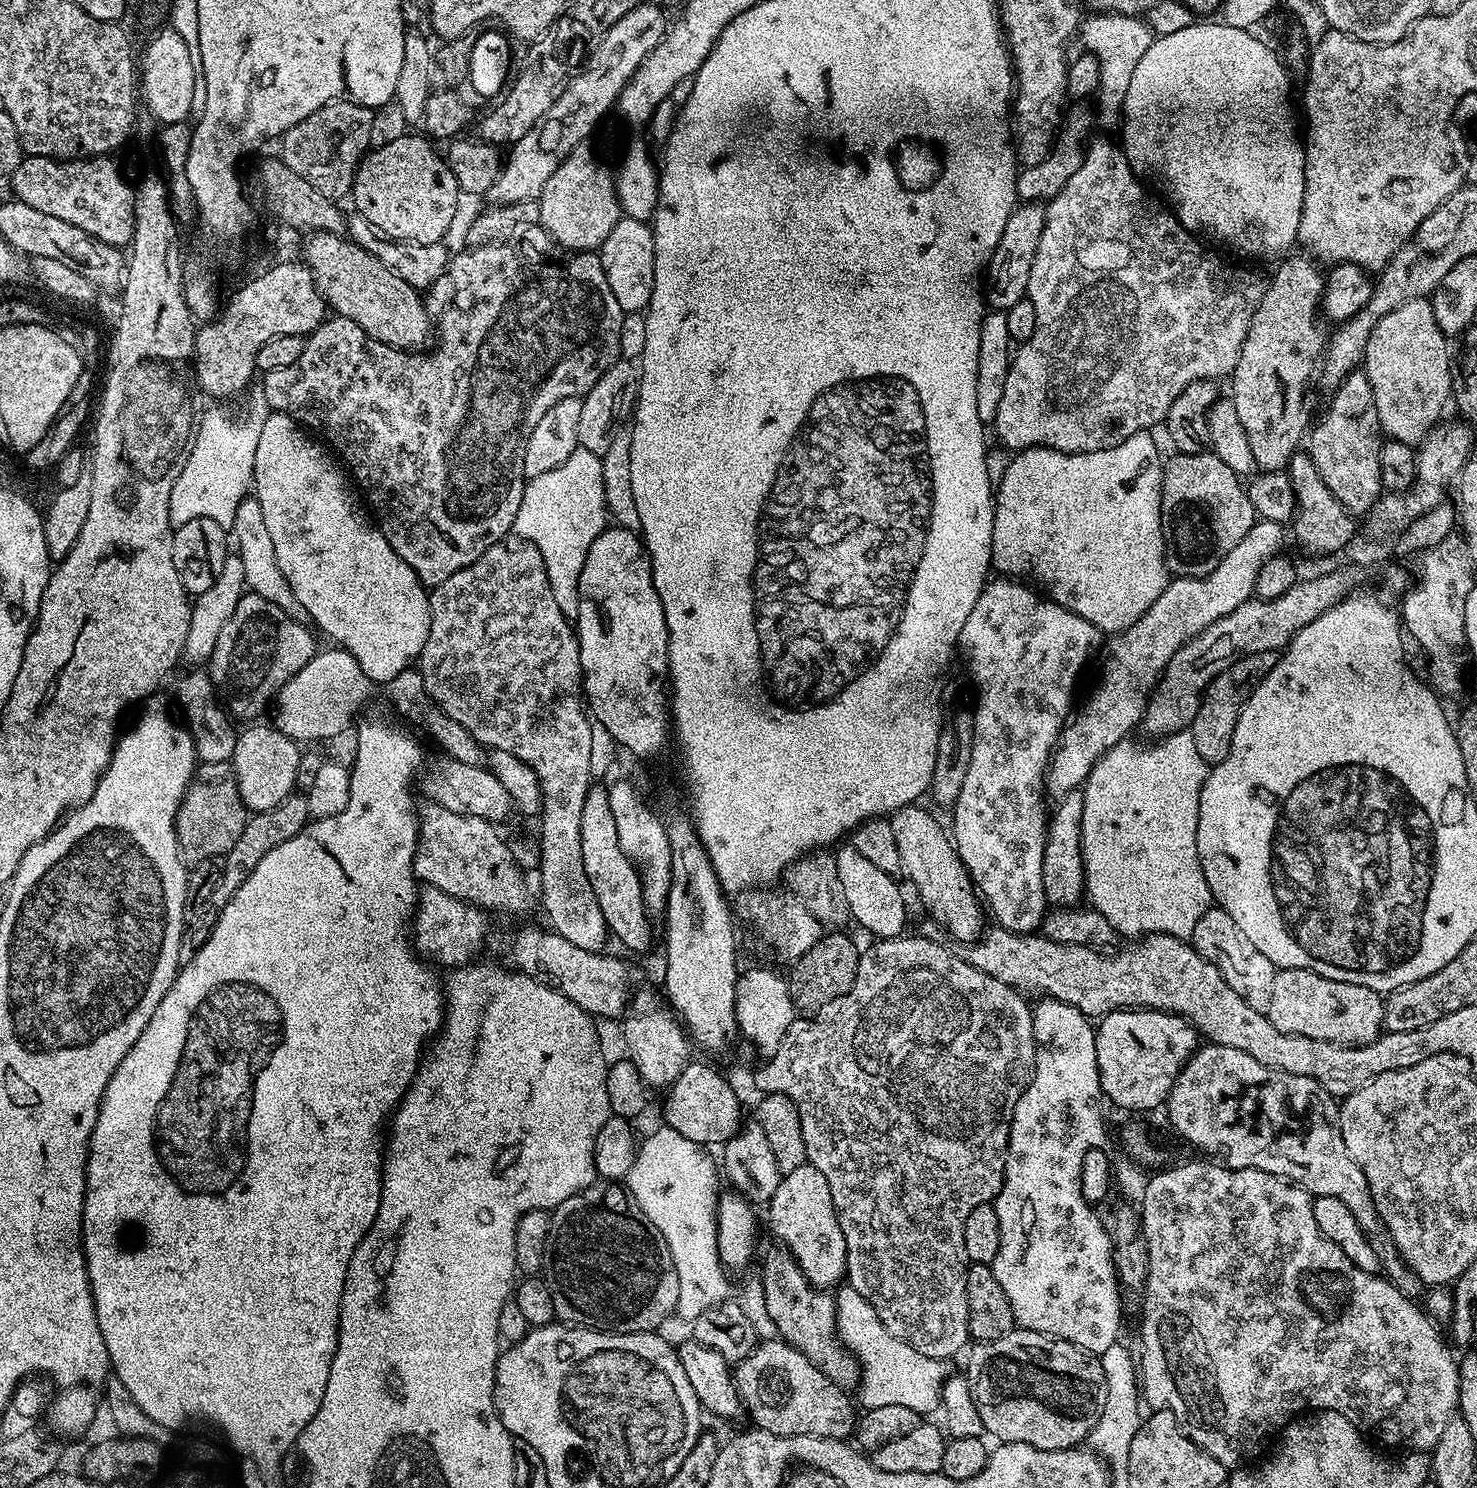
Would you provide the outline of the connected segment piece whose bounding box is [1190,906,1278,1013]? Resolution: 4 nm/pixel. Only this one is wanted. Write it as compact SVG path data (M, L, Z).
M1223 906L1210 907L1206 914L1202 914L1202 918L1198 918L1198 926L1194 926L1190 943L1198 954L1218 966L1222 978L1230 982L1234 994L1238 994L1246 1006L1267 1013L1270 997L1274 995L1274 978L1278 969L1270 962L1270 958L1266 958L1266 954L1262 954L1262 950L1258 950L1258 946L1254 946L1254 942L1250 942L1250 938L1246 938L1246 934L1242 934L1238 922L1230 918Z

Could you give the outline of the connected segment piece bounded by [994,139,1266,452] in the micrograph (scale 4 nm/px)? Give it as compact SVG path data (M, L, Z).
M1094 140L1087 145L1080 168L1074 170L1070 180L1062 186L1057 196L1047 201L1044 209L1044 225L1030 266L1026 293L1026 299L1034 302L1034 314L1038 314L1038 322L1034 326L1034 334L1030 334L1030 338L1023 341L1011 357L1006 374L1006 390L1002 390L1002 402L998 402L994 421L996 432L1000 435L999 443L1008 450L1043 446L1057 448L1059 452L1091 452L1094 447L1092 423L1095 420L1104 428L1111 424L1124 424L1128 432L1152 430L1155 424L1163 425L1168 419L1170 402L1174 402L1174 398L1178 398L1178 394L1182 394L1190 382L1219 381L1220 376L1231 377L1238 366L1242 342L1246 342L1252 316L1256 313L1260 299L1264 297L1266 284L1263 279L1260 281L1258 273L1247 272L1244 268L1231 268L1223 264L1214 253L1207 252L1192 237L1195 235L1182 227L1165 205L1164 209L1154 197L1144 193L1140 185L1141 177L1128 164L1128 159L1117 145L1115 148L1108 140Z

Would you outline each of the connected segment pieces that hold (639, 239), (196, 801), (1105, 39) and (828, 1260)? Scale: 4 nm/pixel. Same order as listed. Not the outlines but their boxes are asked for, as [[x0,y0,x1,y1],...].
[[598,218,654,313],[176,763,250,861],[1078,12,1154,113],[766,1163,848,1289]]

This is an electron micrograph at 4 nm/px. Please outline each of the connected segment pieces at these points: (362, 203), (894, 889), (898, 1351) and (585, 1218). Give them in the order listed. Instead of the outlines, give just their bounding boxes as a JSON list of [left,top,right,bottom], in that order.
[[350,134,462,244],[834,846,908,940],[834,1286,946,1414],[546,1182,680,1332]]

